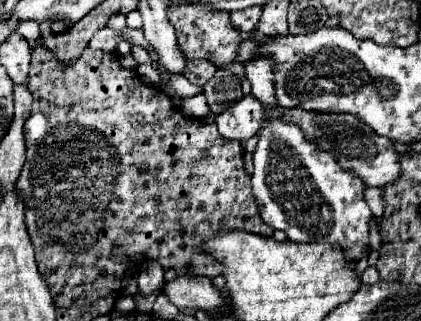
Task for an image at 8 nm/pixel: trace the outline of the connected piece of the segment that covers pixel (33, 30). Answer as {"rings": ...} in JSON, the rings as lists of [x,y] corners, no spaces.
{"rings":[[[17,21],[17,33],[21,33],[31,45],[35,45],[37,39],[41,37],[39,25],[35,21]]]}

